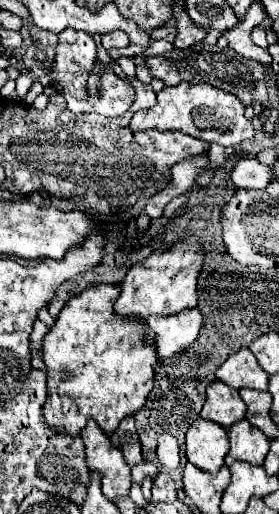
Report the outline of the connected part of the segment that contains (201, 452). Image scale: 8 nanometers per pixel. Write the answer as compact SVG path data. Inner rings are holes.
M196 419L186 433L186 459L200 471L218 473L228 453L228 435L222 425Z

